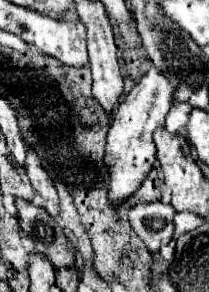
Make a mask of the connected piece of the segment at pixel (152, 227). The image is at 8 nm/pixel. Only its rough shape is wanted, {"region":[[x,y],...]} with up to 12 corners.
{"region":[[161,202],[129,208],[129,224],[151,252],[169,244],[175,210]]}

